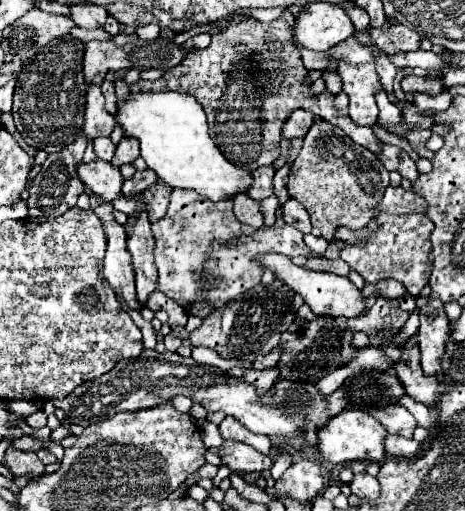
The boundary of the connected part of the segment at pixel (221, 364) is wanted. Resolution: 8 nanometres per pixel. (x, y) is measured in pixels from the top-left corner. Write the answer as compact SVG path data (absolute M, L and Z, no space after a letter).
M201 346L201 348L193 348L193 358L195 358L198 363L213 364L213 366L217 366L217 368L221 368L221 370L231 370L233 366L251 368L251 364L247 364L247 362L237 362L237 360L225 360L225 358L219 358L217 352L207 350L205 346Z

